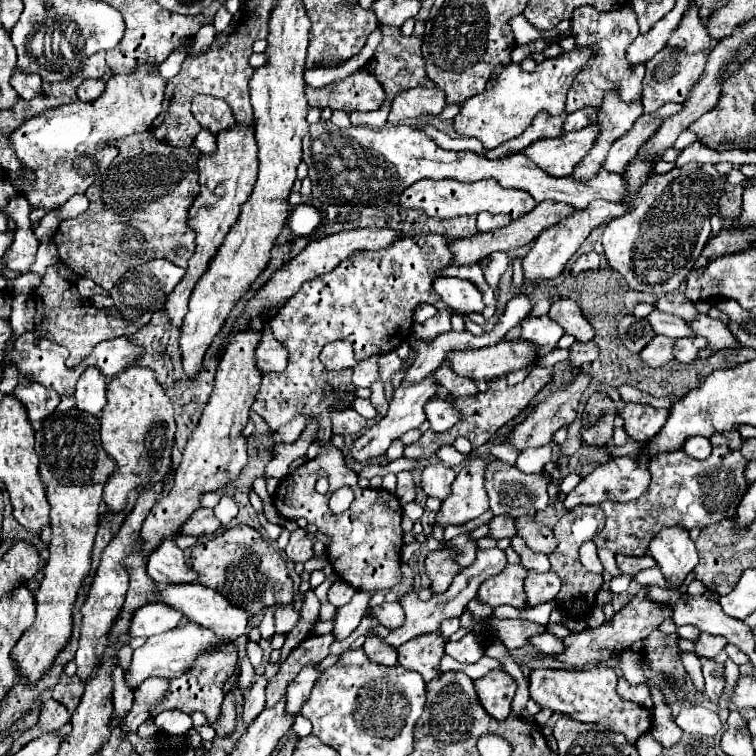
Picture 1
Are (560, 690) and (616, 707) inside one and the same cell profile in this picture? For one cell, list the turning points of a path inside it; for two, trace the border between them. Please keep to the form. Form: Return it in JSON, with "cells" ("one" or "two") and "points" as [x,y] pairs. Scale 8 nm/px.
{"cells":"one","points":[[564,685],[574,685]]}

